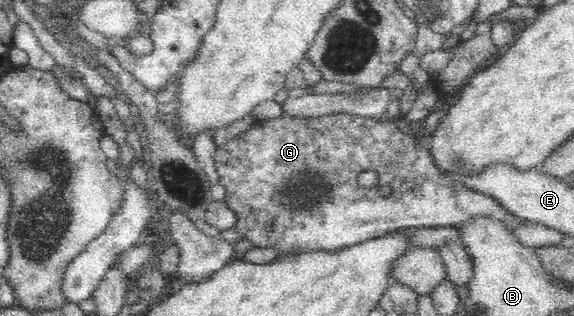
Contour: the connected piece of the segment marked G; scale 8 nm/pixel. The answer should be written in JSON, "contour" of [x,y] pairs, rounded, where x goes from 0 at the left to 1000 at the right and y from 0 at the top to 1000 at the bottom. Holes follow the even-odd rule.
{"contour":[[[589,358],[563,370],[491,361],[483,377],[448,377],[436,408],[378,465],[373,506],[382,582],[394,595],[394,649],[415,690],[404,725],[446,782],[469,782],[502,807],[585,794],[683,728],[801,715],[834,690],[871,696],[892,731],[915,709],[857,620],[815,598],[787,557],[774,554],[760,532],[742,446],[702,421],[690,389],[666,389],[655,373]],[[638,538],[660,547],[660,579],[683,598],[679,617],[662,617],[659,592],[639,601],[624,589],[620,566]]]}

